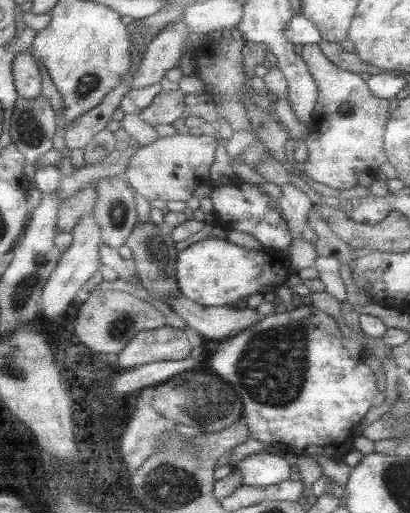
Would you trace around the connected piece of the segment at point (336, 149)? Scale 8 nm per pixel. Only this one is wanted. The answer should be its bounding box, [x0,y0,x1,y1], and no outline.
[297,45,390,191]

